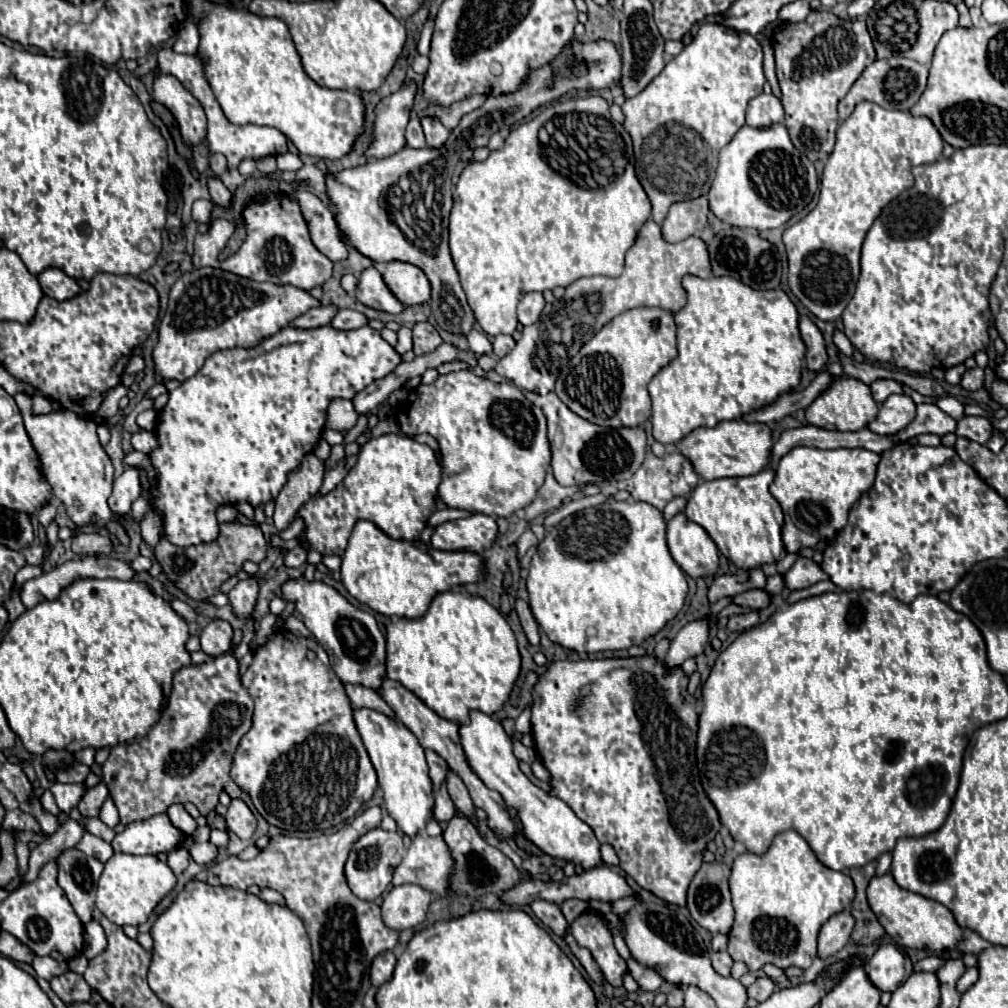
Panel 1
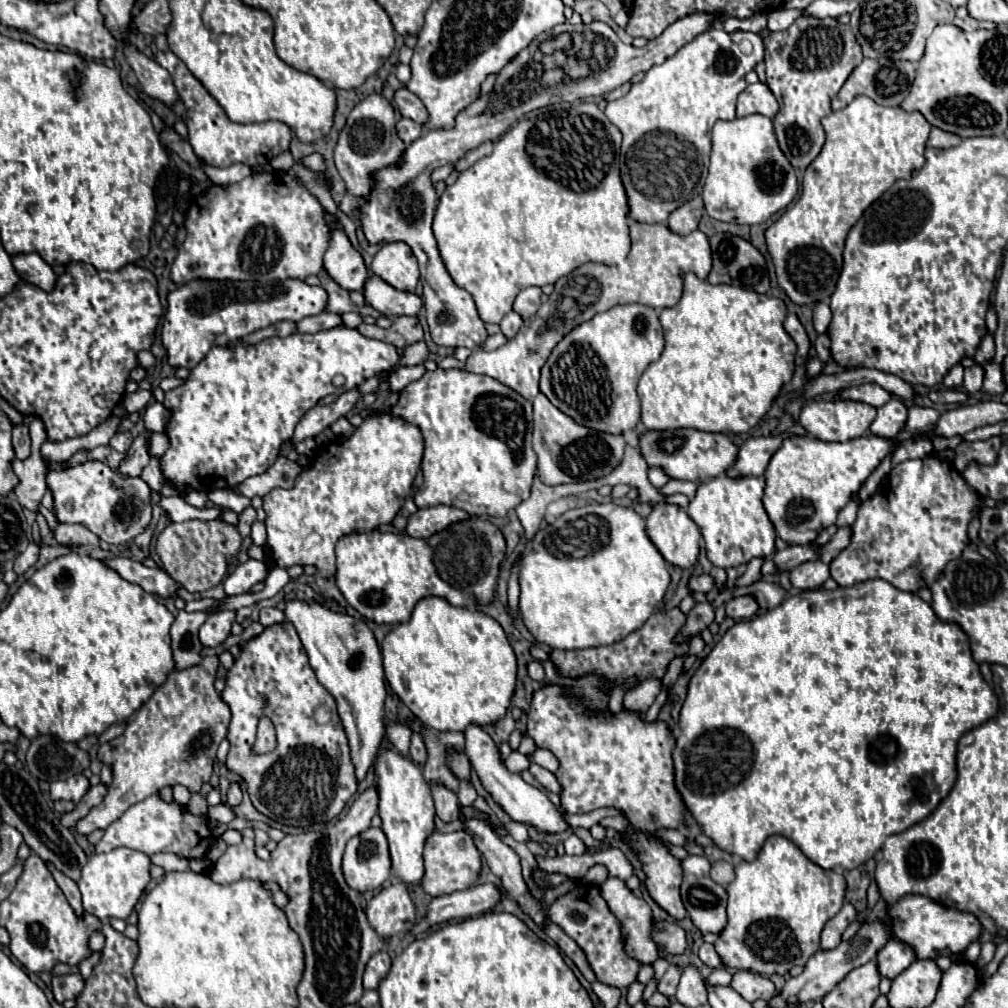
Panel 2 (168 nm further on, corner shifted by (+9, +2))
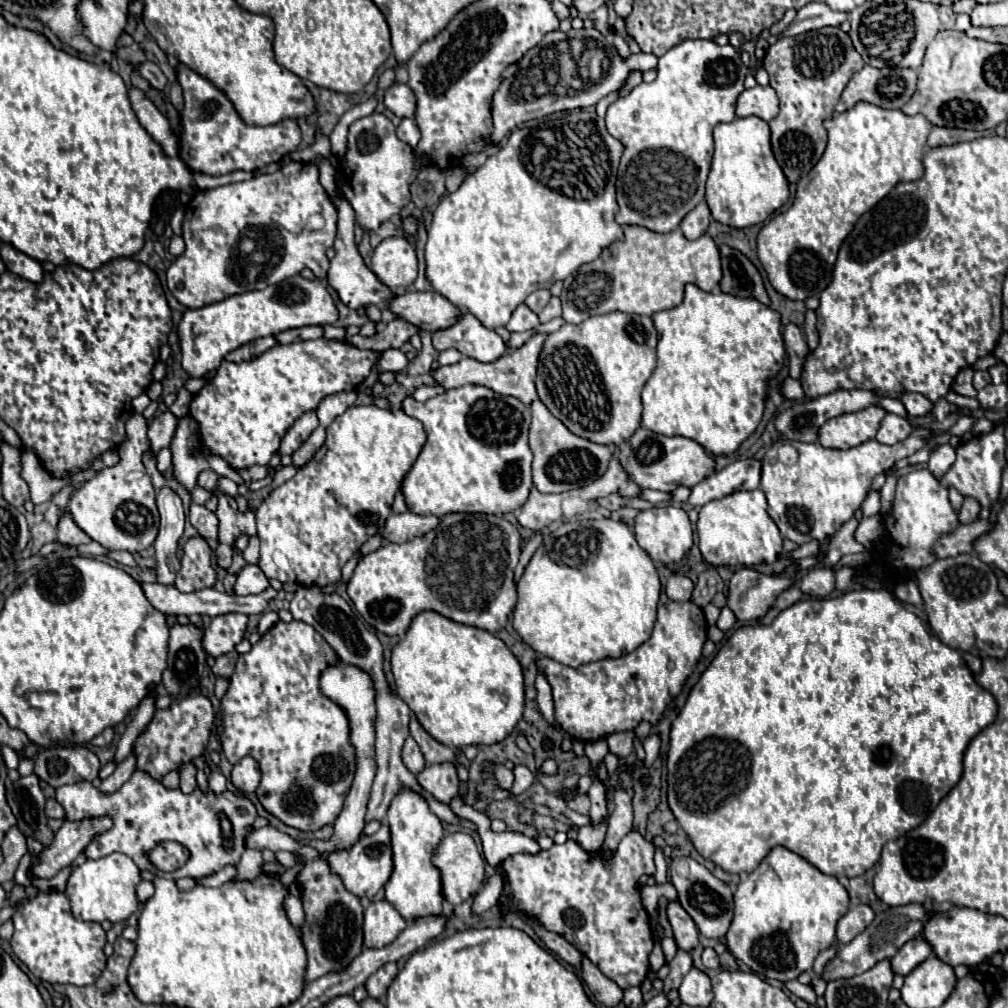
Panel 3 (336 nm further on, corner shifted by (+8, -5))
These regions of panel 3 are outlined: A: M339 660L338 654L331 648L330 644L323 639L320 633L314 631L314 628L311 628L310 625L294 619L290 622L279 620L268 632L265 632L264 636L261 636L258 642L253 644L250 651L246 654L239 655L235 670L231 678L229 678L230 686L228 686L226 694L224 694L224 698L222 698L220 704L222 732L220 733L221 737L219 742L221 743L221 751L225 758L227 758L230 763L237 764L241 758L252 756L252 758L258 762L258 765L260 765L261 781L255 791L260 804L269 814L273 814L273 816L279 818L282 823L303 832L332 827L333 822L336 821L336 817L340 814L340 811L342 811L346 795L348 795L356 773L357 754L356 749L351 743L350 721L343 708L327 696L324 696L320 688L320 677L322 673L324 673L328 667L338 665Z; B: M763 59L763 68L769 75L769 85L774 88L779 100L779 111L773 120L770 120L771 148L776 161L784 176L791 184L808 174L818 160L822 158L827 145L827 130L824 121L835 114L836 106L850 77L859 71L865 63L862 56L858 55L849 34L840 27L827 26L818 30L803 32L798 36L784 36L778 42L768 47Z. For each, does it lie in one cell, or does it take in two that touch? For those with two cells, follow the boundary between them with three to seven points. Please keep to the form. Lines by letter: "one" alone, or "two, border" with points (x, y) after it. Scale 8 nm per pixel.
A: one
B: one

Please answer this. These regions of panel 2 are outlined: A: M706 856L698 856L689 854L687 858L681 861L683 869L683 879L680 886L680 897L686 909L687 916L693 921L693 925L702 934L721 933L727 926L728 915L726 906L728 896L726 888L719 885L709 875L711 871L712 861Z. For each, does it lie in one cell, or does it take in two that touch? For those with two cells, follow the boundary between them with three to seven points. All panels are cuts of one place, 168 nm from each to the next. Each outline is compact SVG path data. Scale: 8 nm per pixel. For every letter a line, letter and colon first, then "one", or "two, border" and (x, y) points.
A: one

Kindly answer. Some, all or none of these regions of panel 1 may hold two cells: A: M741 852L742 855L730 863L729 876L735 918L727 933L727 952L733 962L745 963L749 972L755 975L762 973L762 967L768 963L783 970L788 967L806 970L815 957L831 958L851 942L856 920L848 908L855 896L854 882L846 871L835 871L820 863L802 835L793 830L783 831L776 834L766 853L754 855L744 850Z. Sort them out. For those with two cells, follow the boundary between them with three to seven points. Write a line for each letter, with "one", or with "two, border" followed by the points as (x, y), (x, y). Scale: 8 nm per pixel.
A: two, border (847, 909), (836, 912), (819, 929), (816, 946), (817, 956)

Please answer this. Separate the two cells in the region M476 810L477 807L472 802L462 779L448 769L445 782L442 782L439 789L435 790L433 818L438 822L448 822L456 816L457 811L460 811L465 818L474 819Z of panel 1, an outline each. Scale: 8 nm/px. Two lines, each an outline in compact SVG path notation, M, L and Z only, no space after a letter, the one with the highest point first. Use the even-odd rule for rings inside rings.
M448 769L445 783L447 783L450 798L452 798L457 811L460 811L465 818L474 819L477 807L475 807L474 802L472 802L469 791L466 785L464 785L464 782L462 782L462 779L460 779L456 773L453 773L452 770Z
M442 782L439 789L435 790L435 804L433 818L438 822L450 821L457 814L456 806L450 798L447 783Z

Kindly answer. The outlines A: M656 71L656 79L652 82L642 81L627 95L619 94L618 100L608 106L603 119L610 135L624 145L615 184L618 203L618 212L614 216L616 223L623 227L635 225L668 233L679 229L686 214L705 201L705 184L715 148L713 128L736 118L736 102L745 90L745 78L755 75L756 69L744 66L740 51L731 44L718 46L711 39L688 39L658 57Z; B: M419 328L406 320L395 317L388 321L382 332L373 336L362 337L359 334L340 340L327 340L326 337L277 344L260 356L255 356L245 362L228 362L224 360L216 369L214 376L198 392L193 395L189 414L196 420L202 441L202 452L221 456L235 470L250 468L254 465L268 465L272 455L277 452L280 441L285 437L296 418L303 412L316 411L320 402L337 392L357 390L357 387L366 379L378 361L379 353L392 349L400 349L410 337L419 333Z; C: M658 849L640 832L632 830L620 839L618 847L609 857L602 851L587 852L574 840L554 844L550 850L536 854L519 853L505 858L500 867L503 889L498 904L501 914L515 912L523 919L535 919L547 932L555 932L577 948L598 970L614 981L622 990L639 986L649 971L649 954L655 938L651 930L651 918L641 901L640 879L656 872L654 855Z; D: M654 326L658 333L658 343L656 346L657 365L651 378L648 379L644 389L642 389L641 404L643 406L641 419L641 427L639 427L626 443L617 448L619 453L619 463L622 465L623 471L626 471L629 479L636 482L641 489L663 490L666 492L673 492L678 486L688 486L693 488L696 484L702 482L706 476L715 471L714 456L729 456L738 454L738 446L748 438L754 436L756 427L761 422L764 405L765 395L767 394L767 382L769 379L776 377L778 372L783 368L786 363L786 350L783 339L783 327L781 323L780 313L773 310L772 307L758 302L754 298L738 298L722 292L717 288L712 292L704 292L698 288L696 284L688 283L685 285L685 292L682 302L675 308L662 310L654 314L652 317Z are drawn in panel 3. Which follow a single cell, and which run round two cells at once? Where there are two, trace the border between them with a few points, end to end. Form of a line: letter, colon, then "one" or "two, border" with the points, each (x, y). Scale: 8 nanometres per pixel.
A: one
B: two, border (345, 342), (355, 347), (373, 349), (379, 352)
C: one
D: two, border (641, 426), (664, 435), (689, 437), (712, 457)

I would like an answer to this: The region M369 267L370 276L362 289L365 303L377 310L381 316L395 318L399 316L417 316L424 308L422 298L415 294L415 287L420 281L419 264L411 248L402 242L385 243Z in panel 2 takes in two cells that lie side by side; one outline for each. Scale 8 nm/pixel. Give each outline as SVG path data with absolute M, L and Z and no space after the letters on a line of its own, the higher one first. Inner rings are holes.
M385 243L372 258L370 273L401 292L415 291L421 278L419 264L406 243Z
M370 274L362 289L365 303L377 310L381 316L417 316L424 308L422 298L415 292L401 292L375 274Z

